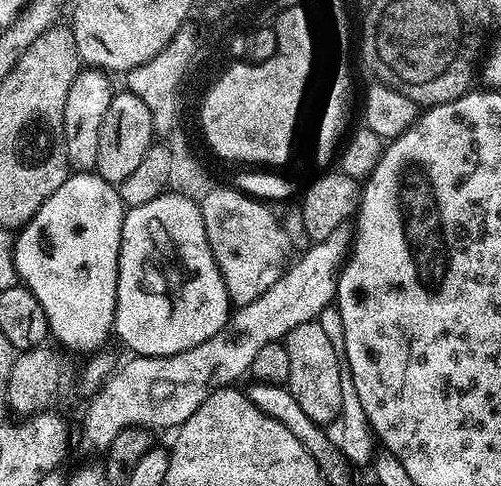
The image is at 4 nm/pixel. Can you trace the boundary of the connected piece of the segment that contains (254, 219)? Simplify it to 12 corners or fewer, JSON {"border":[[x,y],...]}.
{"border":[[228,184],[198,205],[229,303],[258,300],[289,261],[289,231]]}

